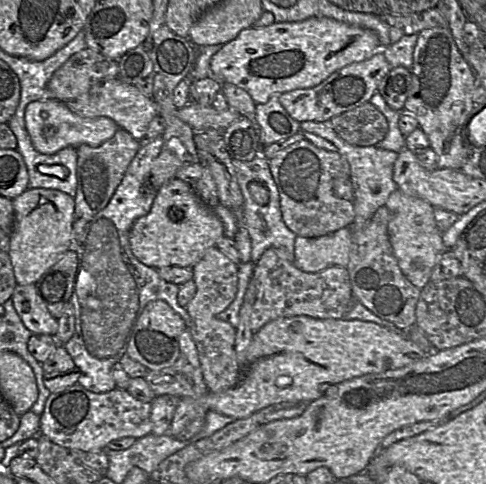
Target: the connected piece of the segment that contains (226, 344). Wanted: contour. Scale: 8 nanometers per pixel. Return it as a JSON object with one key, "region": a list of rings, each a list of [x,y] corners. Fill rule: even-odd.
{"region":[[[216,247],[207,249],[192,268],[192,280],[196,285],[196,292],[184,307],[192,318],[188,328],[198,351],[204,381],[208,391],[213,393],[223,392],[233,387],[238,380],[239,362],[235,351],[236,327],[217,318],[217,315],[225,311],[236,297],[238,270],[239,265]]]}

